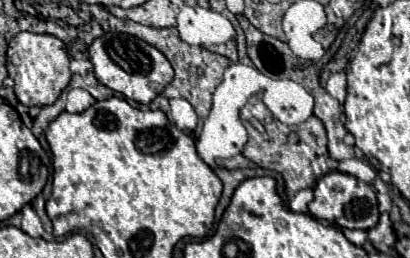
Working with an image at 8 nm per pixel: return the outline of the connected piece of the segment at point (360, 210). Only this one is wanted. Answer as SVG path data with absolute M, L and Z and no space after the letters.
M332 171L316 183L314 199L308 205L308 211L316 219L324 219L340 229L372 229L380 217L376 191L368 183L340 171Z

